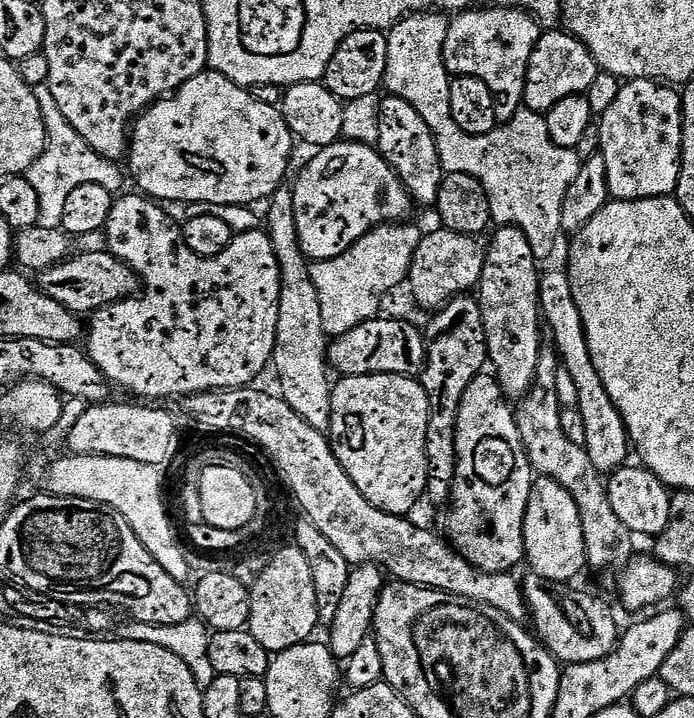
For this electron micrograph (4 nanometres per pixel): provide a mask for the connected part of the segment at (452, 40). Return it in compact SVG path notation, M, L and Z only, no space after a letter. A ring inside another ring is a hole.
M478 8L465 10L449 23L446 42L444 43L444 65L453 77L473 76L486 86L490 86L492 97L496 100L496 111L501 117L510 118L524 102L524 83L530 54L542 35L541 25L529 12L518 8Z

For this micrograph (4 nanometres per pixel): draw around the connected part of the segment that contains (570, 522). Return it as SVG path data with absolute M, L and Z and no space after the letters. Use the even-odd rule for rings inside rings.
M545 476L539 477L532 486L524 519L524 555L531 571L543 580L575 581L575 576L585 571L588 563L578 502L574 502L570 490Z

